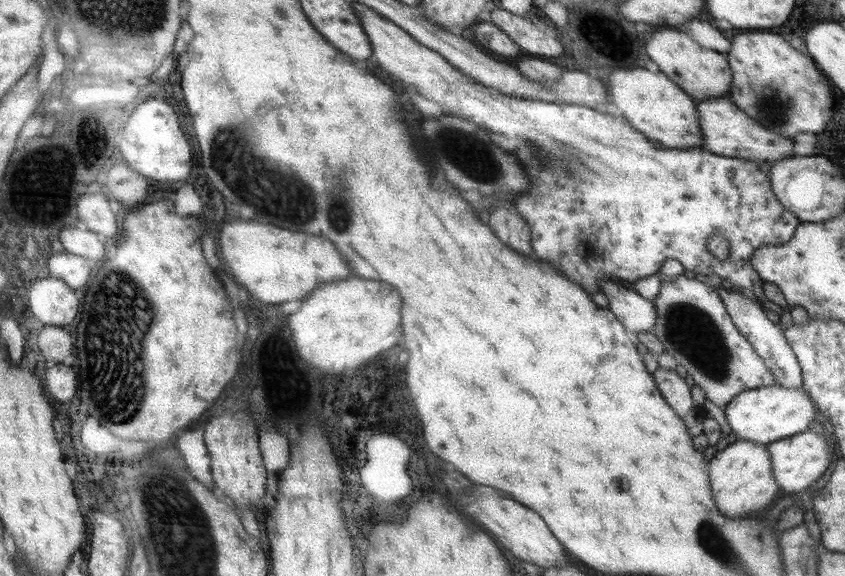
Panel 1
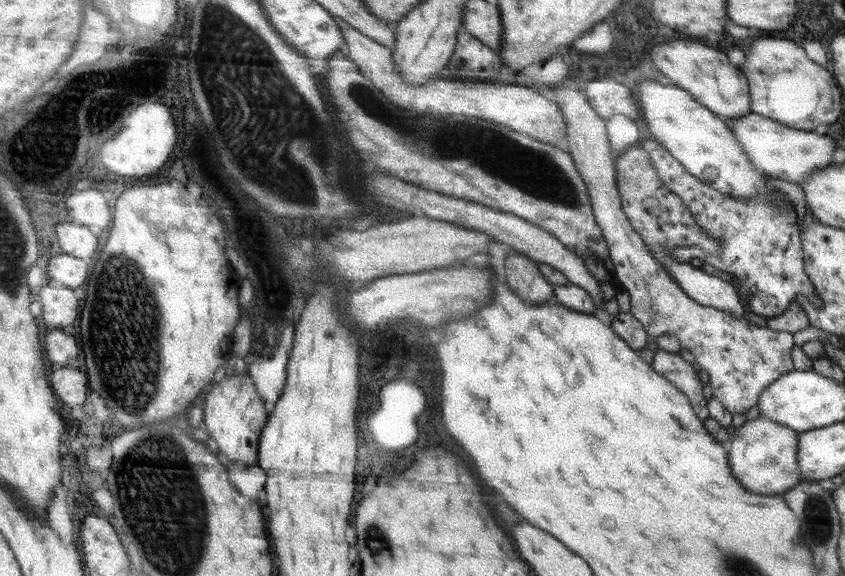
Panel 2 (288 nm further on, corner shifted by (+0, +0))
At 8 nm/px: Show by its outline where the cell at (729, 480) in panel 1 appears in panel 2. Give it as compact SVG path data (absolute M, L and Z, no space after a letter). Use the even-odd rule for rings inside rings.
M759 416L755 420L745 420L743 426L731 430L731 444L729 444L731 474L753 494L765 494L765 496L785 494L803 480L797 466L799 434L801 432L777 424L775 420L765 416Z

